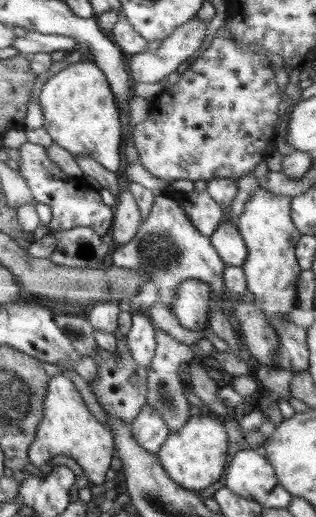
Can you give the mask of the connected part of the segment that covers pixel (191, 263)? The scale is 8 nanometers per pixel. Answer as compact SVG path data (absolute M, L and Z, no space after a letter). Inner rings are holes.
M167 190L154 193L154 204L148 218L139 225L136 235L126 244L116 246L113 253L113 265L131 270L144 268L149 281L156 283L161 293L161 300L170 305L173 301L174 289L185 279L205 281L213 289L223 285L223 271L226 264L215 247L210 245L206 235L202 235L191 222L182 204L167 195Z

